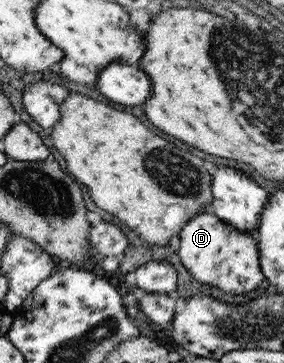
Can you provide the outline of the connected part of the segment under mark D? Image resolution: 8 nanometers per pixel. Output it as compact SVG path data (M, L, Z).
M201 210L188 219L178 233L177 255L189 276L199 283L223 291L225 294L242 295L254 291L265 279L259 266L254 234L239 231L220 220L215 214Z

